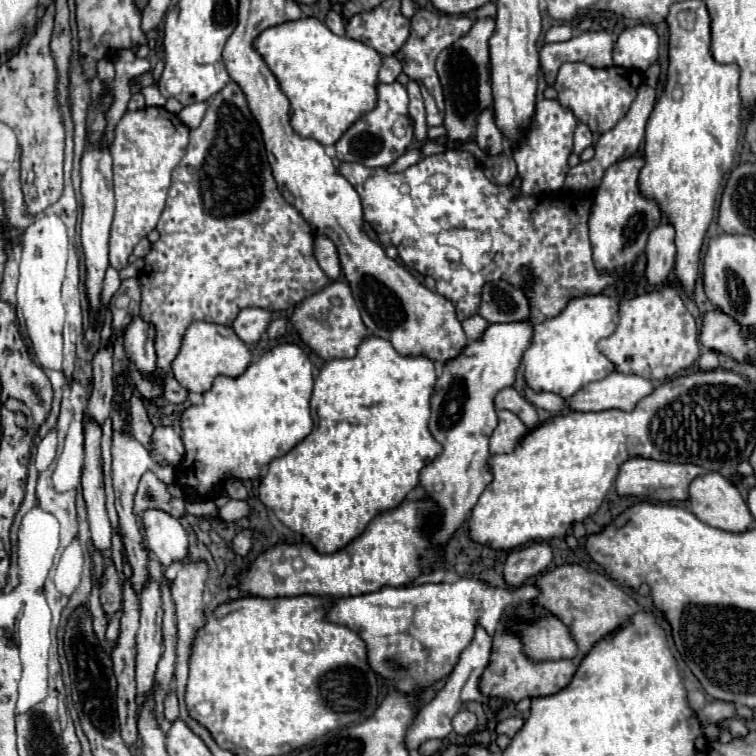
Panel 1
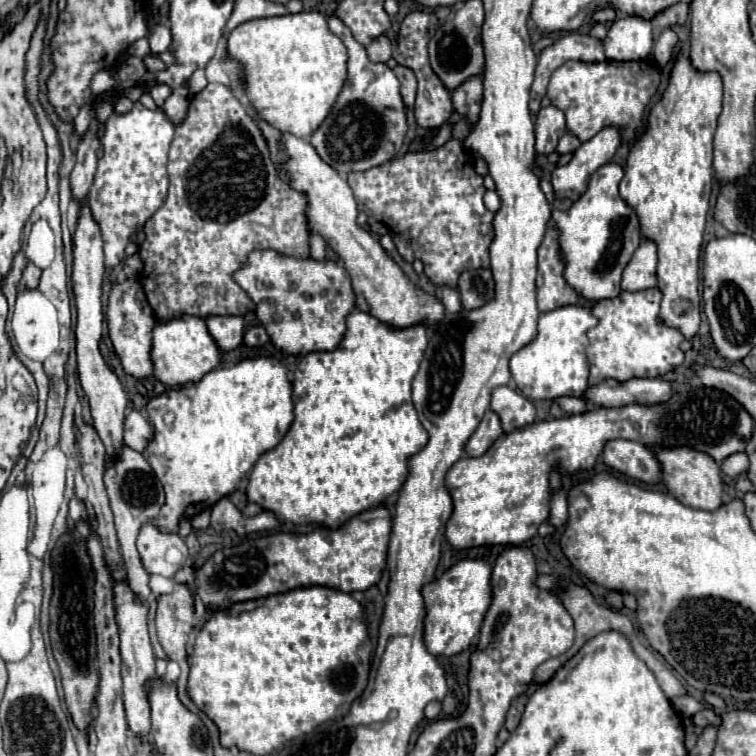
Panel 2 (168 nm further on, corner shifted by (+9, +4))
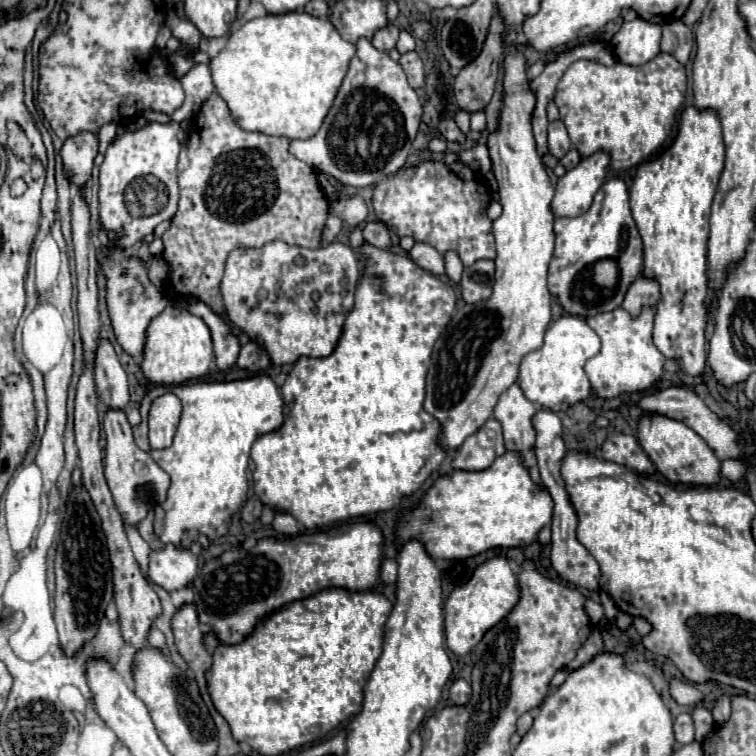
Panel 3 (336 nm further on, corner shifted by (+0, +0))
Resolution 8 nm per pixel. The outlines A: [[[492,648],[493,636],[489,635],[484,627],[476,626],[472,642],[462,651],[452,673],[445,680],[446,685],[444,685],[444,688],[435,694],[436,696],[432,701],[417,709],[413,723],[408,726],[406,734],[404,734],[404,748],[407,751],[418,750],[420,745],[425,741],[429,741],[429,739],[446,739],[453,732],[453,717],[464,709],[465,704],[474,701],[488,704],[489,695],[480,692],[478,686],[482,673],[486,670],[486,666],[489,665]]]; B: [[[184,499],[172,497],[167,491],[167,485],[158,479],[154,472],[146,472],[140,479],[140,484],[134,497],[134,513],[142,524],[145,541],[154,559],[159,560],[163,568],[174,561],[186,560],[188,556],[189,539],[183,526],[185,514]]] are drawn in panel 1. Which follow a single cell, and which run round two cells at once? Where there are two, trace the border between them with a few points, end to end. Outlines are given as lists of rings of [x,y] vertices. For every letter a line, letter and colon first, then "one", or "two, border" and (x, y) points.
A: one
B: two, border (140, 520), (140, 514), (145, 509), (155, 507), (168, 511), (181, 521)

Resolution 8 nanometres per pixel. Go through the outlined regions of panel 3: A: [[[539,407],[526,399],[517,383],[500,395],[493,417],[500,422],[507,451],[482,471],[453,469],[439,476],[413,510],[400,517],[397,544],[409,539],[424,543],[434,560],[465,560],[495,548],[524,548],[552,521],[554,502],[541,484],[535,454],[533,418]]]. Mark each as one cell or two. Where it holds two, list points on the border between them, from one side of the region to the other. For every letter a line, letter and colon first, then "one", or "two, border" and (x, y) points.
A: two, border (507, 450), (517, 450), (522, 455), (522, 463), (529, 470), (530, 476), (540, 484)

